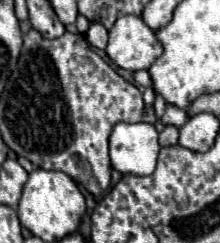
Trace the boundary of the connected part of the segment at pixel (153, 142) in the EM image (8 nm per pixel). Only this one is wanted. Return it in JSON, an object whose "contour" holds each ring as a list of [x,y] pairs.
{"contour":[[[118,123],[110,135],[112,169],[128,175],[152,175],[158,159],[158,131],[148,123]]]}

